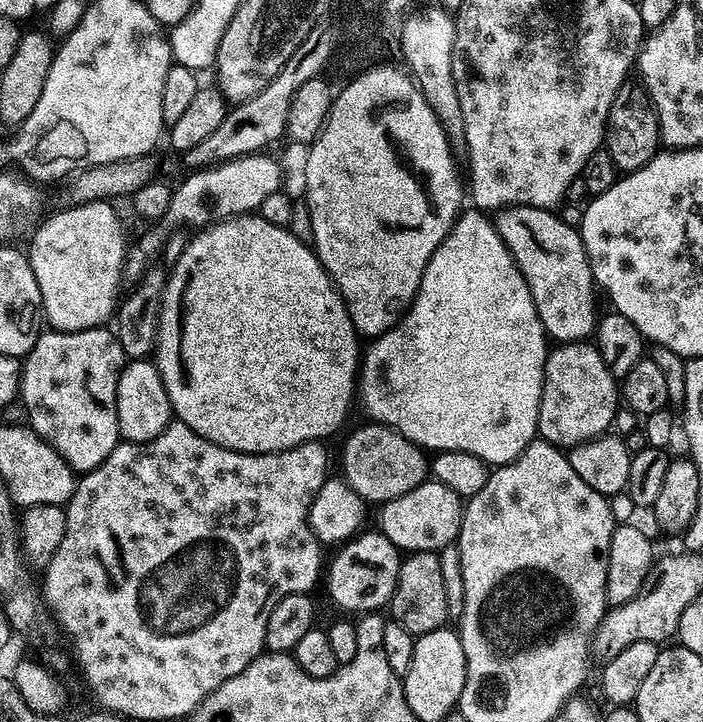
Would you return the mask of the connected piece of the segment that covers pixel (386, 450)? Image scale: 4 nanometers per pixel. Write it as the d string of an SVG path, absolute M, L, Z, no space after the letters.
M368 422L365 428L354 429L344 444L344 472L342 472L342 476L365 502L372 503L373 500L376 506L380 506L383 505L384 501L398 498L429 479L430 460L425 449L412 440L407 440L402 433L387 428L384 424Z

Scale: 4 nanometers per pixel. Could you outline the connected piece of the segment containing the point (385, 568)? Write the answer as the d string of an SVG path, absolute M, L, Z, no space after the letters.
M373 530L361 531L355 538L347 541L339 549L340 553L332 560L332 565L326 568L326 584L328 580L328 592L332 600L340 608L355 614L372 614L380 607L391 601L398 574L400 573L401 549L390 542L383 532Z

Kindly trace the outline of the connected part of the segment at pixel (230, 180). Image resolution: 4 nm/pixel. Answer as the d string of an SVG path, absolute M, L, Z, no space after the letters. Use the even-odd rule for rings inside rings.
M253 154L228 159L215 166L204 167L193 171L179 185L175 185L170 198L170 210L166 210L164 219L158 226L152 226L149 232L144 232L137 242L136 248L140 257L144 258L152 252L163 240L166 234L181 229L182 224L193 224L193 229L199 230L219 220L228 220L232 216L243 216L255 213L262 206L269 194L281 190L280 164L268 154Z

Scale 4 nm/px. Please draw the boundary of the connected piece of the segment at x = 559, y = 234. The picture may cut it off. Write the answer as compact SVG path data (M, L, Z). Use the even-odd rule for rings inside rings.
M512 204L494 216L494 223L504 245L510 250L522 278L526 278L526 286L534 298L534 306L538 310L538 318L542 322L545 333L553 341L571 342L588 340L595 333L598 323L596 300L592 294L594 281L592 268L588 264L588 255L584 243L580 241L580 233L564 220L559 220L555 211L546 208L531 208L528 204Z

